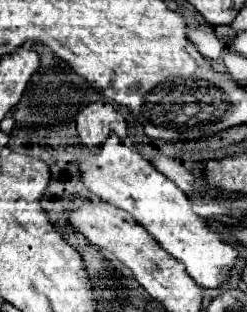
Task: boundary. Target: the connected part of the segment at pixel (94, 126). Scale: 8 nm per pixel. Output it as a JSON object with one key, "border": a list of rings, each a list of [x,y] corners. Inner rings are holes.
{"border":[[[89,103],[77,115],[77,131],[81,143],[95,149],[101,141],[105,141],[109,131],[115,131],[121,139],[125,139],[127,125],[121,113],[113,109],[113,105]]]}

